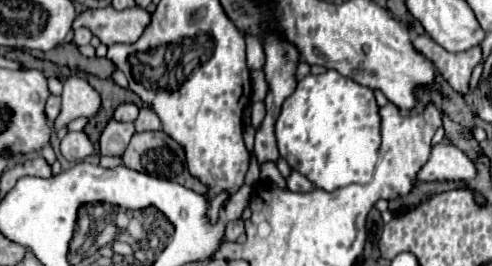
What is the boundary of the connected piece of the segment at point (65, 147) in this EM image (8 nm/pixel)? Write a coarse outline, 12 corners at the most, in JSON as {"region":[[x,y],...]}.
{"region":[[66,133],[60,153],[76,163],[94,153],[86,133]]}

